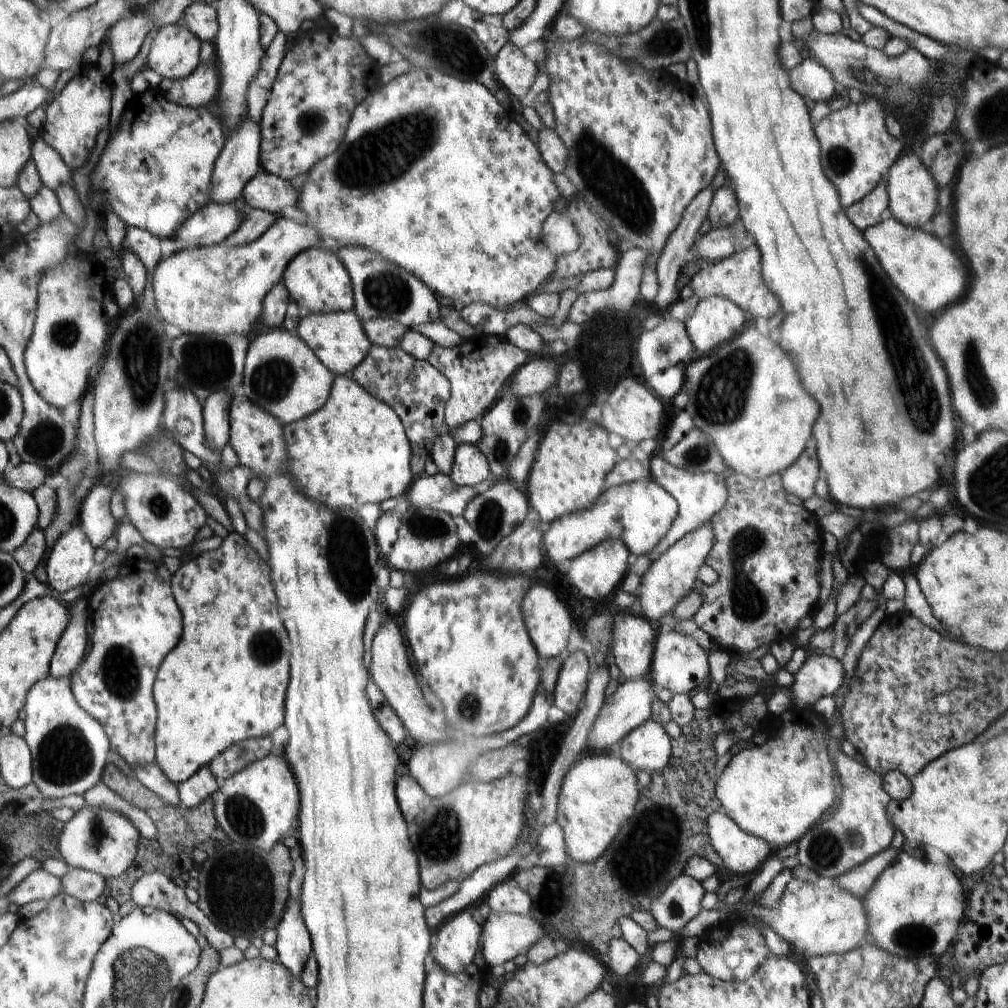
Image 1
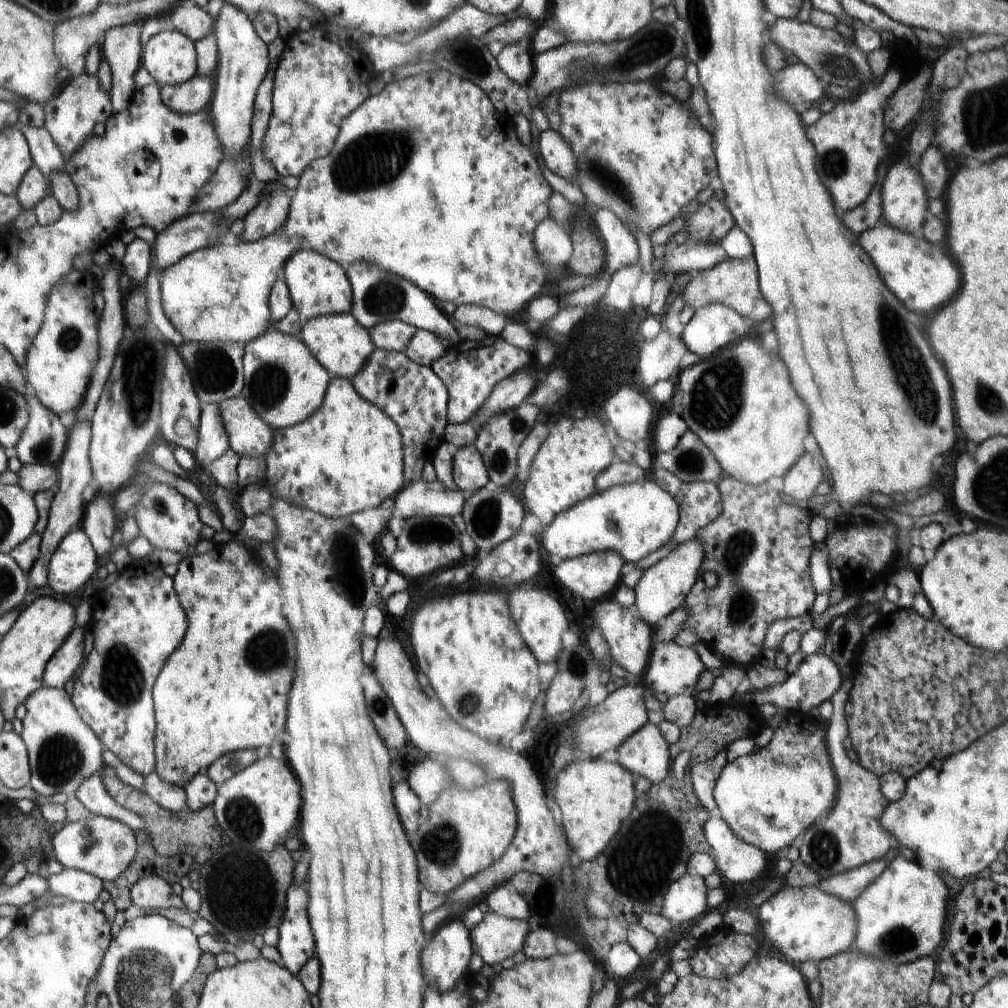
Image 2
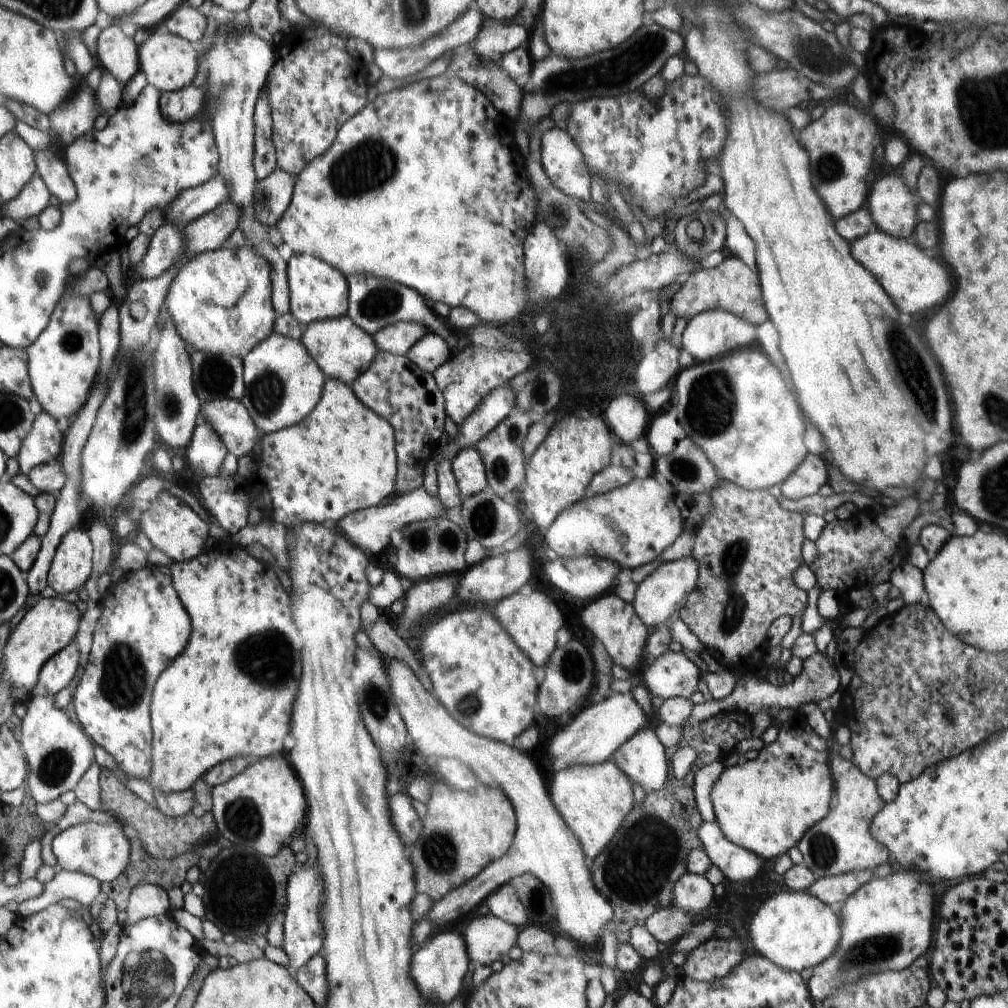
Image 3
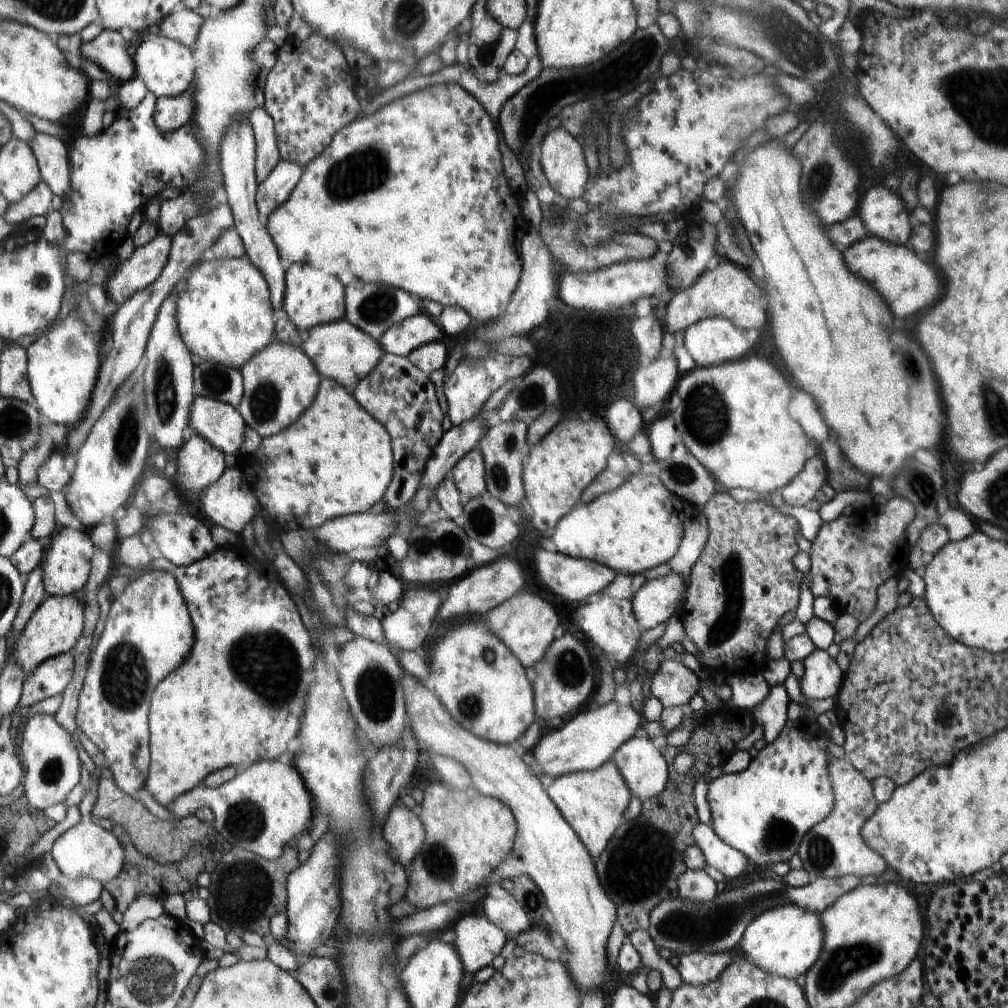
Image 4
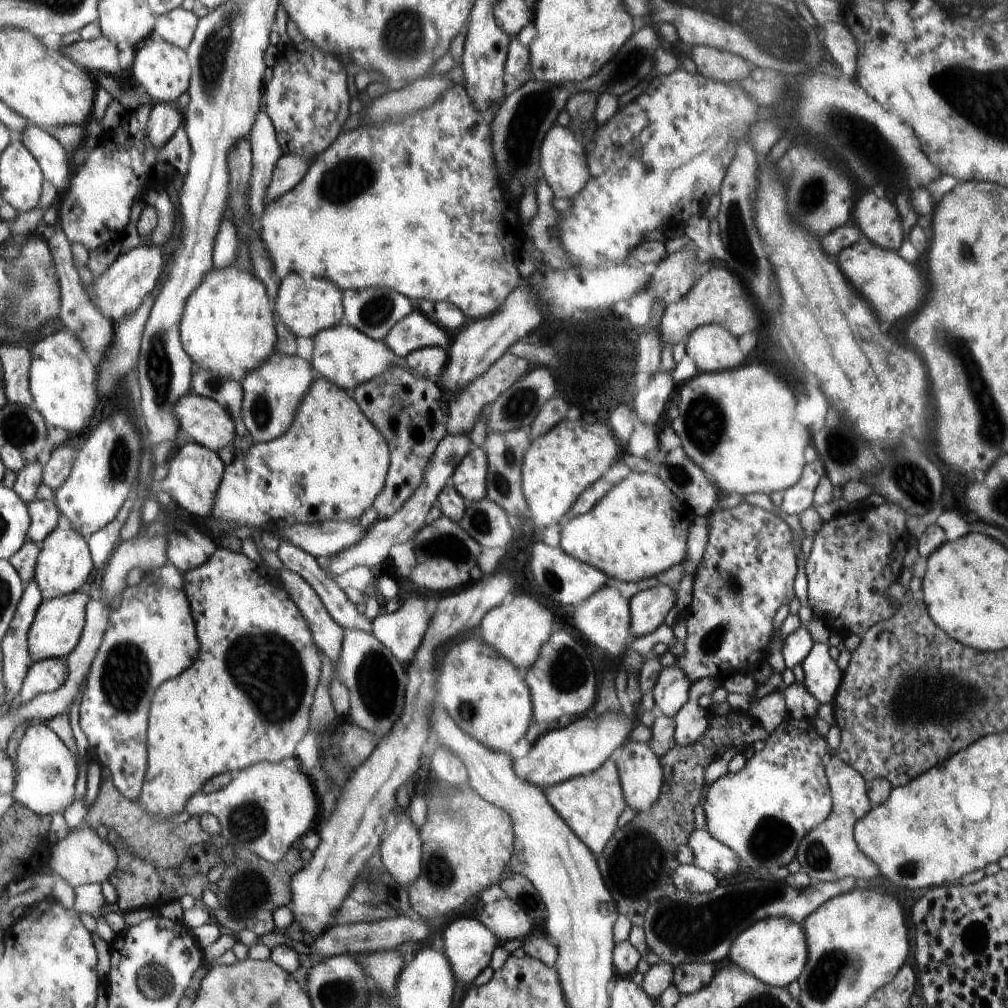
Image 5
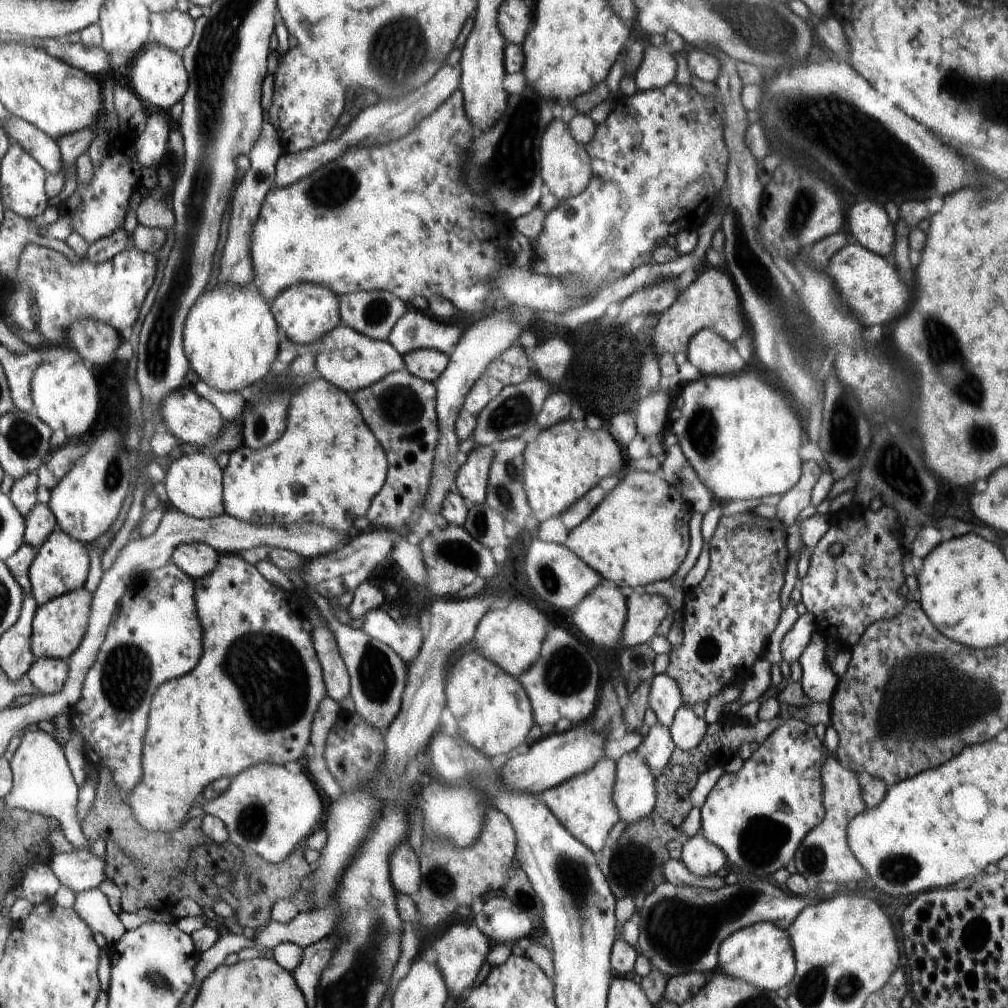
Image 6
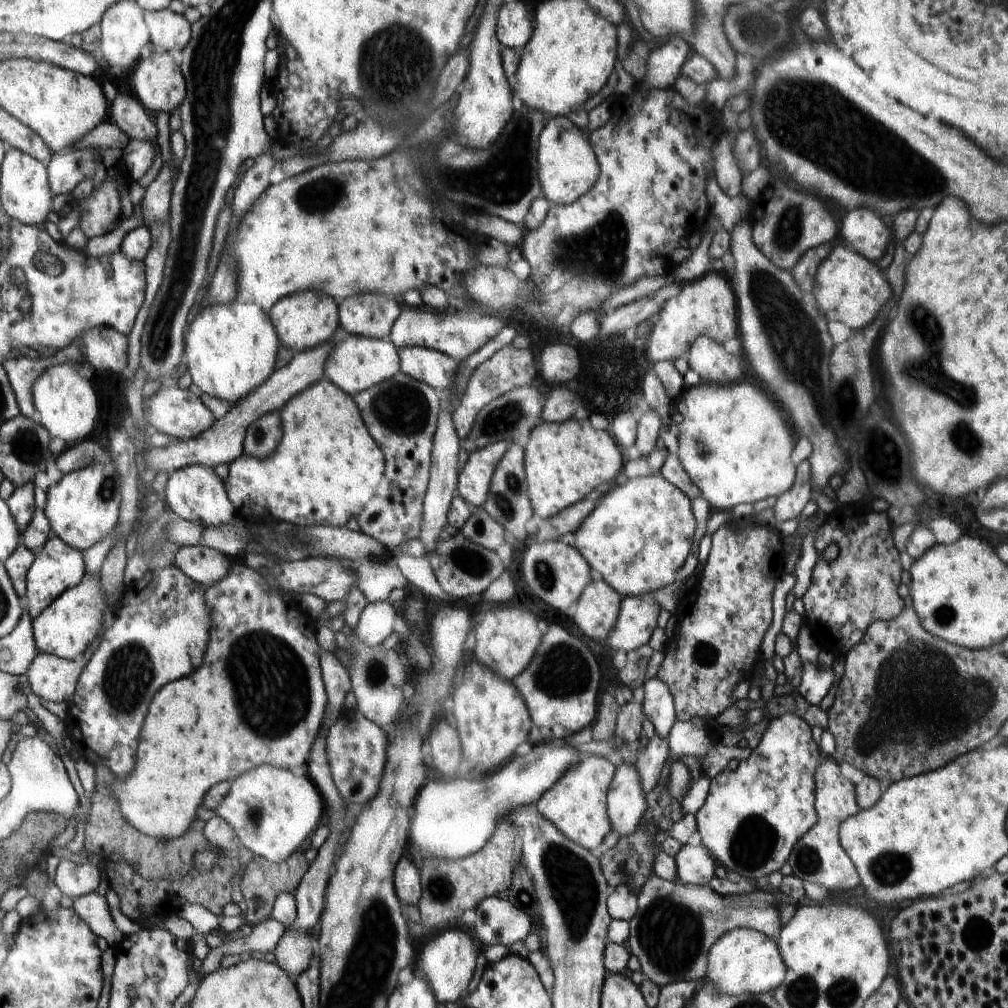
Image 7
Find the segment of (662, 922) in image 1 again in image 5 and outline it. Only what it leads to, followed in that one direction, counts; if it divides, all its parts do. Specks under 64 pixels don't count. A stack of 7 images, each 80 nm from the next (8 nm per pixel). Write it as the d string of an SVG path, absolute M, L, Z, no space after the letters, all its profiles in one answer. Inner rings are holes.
M679 864L674 870L671 870L671 880L679 891L699 895L712 892L717 888L719 881L712 873L694 864Z

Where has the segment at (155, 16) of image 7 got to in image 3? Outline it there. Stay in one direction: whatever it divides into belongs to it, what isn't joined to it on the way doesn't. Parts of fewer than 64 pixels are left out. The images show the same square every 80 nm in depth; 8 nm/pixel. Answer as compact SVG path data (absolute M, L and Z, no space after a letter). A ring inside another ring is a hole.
M188 4L170 13L164 20L161 29L188 39L188 42L196 45L204 36L206 27L207 18Z

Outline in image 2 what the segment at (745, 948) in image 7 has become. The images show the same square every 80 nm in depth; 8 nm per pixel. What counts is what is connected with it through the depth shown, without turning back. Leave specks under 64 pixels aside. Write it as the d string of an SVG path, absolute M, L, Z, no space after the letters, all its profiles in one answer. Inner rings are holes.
M788 884L780 887L771 898L758 907L758 921L761 926L760 938L763 949L771 950L774 946L776 951L780 952L780 957L796 968L799 968L806 960L819 963L824 959L848 951L855 937L855 918L851 904L816 887L800 888Z

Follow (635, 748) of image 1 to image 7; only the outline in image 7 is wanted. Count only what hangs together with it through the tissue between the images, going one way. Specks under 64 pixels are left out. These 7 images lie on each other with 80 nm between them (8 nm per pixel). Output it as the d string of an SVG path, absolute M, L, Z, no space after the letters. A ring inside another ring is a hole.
M624 763L615 770L607 794L607 815L619 838L631 835L640 824L647 809L647 799L639 782L636 764L626 766Z

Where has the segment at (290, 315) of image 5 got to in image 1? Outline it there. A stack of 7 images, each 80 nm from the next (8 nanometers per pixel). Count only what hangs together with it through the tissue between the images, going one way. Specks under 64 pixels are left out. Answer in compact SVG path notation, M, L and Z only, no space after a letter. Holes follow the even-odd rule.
M316 246L303 250L287 266L282 276L290 298L302 310L302 315L352 311L354 306L353 288L347 267L338 262L332 251L326 247Z

